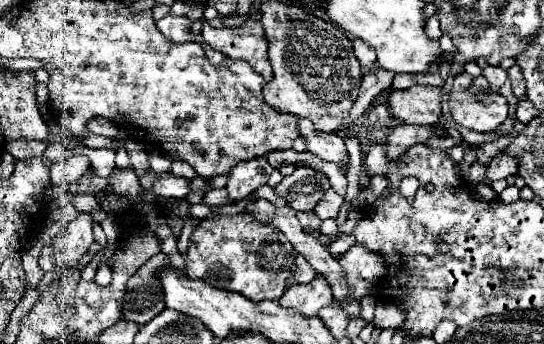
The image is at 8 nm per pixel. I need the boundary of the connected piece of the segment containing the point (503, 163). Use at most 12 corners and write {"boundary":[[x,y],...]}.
{"boundary":[[495,155],[487,169],[487,185],[515,175],[519,161]]}

